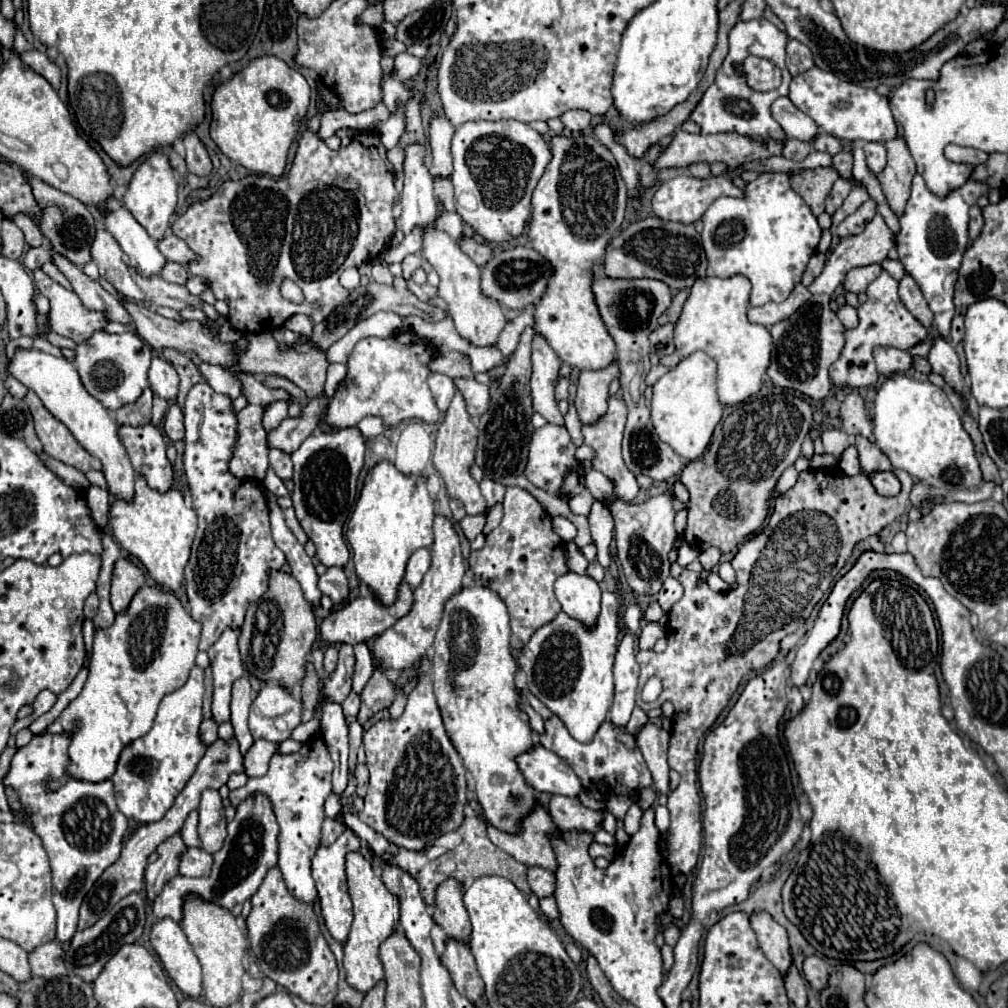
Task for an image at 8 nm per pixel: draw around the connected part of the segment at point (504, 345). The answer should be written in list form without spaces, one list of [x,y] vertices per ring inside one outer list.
[[[535,305],[527,307],[519,317],[515,317],[513,321],[509,321],[509,323],[505,325],[505,329],[501,331],[497,343],[499,343],[499,349],[503,351],[505,357],[509,357],[509,355],[515,351],[517,341],[519,341],[519,335],[523,333],[523,329],[525,329],[527,325],[533,325],[533,323],[535,323],[533,311],[535,311]]]

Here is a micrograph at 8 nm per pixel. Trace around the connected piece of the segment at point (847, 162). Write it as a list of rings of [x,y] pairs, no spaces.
[[[845,143],[845,149],[837,155],[833,155],[833,167],[843,179],[851,179],[853,169],[853,155],[851,155],[851,143]]]

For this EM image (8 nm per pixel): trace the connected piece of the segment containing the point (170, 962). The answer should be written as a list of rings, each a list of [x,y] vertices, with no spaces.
[[[163,919],[153,925],[151,945],[159,955],[165,971],[183,991],[185,997],[201,995],[201,965],[193,953],[183,929],[173,919]]]

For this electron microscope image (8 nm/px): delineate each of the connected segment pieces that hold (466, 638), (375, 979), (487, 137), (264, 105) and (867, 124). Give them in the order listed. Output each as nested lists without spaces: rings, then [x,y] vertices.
[[[475,585],[473,589],[461,589],[457,595],[453,595],[453,599],[449,599],[449,603],[445,603],[445,635],[439,635],[439,657],[433,657],[431,675],[445,731],[463,759],[465,769],[475,781],[475,795],[487,823],[513,835],[519,831],[521,821],[535,811],[539,801],[535,789],[527,785],[515,761],[525,751],[533,749],[533,731],[527,713],[519,707],[519,691],[515,687],[517,663],[511,655],[509,637],[511,627],[505,603],[493,595],[493,591],[481,585]]]
[[[349,853],[347,855],[347,885],[349,895],[353,901],[353,925],[347,935],[347,941],[343,945],[343,967],[347,983],[367,995],[381,979],[383,979],[383,967],[379,961],[379,945],[397,931],[399,927],[399,901],[393,893],[387,891],[387,887],[381,883],[381,879],[375,875],[371,863],[361,853]]]
[[[467,121],[455,131],[453,145],[453,187],[457,213],[485,241],[511,241],[521,235],[531,215],[531,195],[547,163],[551,161],[549,143],[527,123]]]
[[[273,55],[257,57],[231,81],[221,83],[215,89],[211,101],[211,139],[223,155],[245,169],[281,177],[287,165],[289,147],[297,139],[301,121],[307,115],[309,101],[311,89],[299,71]]]
[[[813,69],[793,77],[789,87],[791,103],[809,115],[823,133],[829,133],[845,141],[889,141],[897,137],[897,123],[893,119],[889,97],[879,95],[873,89],[863,89],[853,83],[845,83],[829,71]]]

